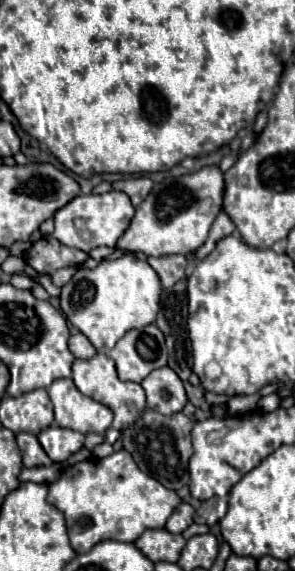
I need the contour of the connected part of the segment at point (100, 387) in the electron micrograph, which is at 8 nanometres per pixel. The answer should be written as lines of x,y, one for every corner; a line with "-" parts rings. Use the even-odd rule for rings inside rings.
98,352
94,358
86,358
86,360
78,358
78,360
74,360
74,364
72,364
72,380
74,380
76,388
82,394
94,398
96,402
108,406
114,412
114,424
112,426
118,428
118,430
132,426
140,418
140,414
142,414
144,406
146,406
142,386
136,384
136,382
120,380
118,374
116,374
114,360
110,356
106,356
104,352

